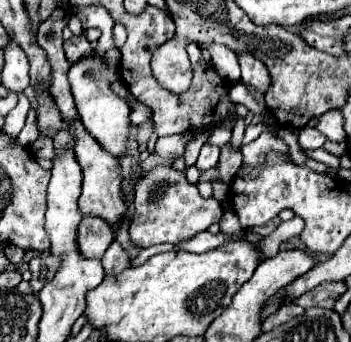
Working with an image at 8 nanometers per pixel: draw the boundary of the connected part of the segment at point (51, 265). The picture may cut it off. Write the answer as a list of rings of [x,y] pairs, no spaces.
[[[44,252],[40,258],[34,258],[30,260],[30,272],[32,272],[32,290],[34,292],[40,292],[58,272],[60,268],[60,258],[58,256],[52,256],[50,252]]]

